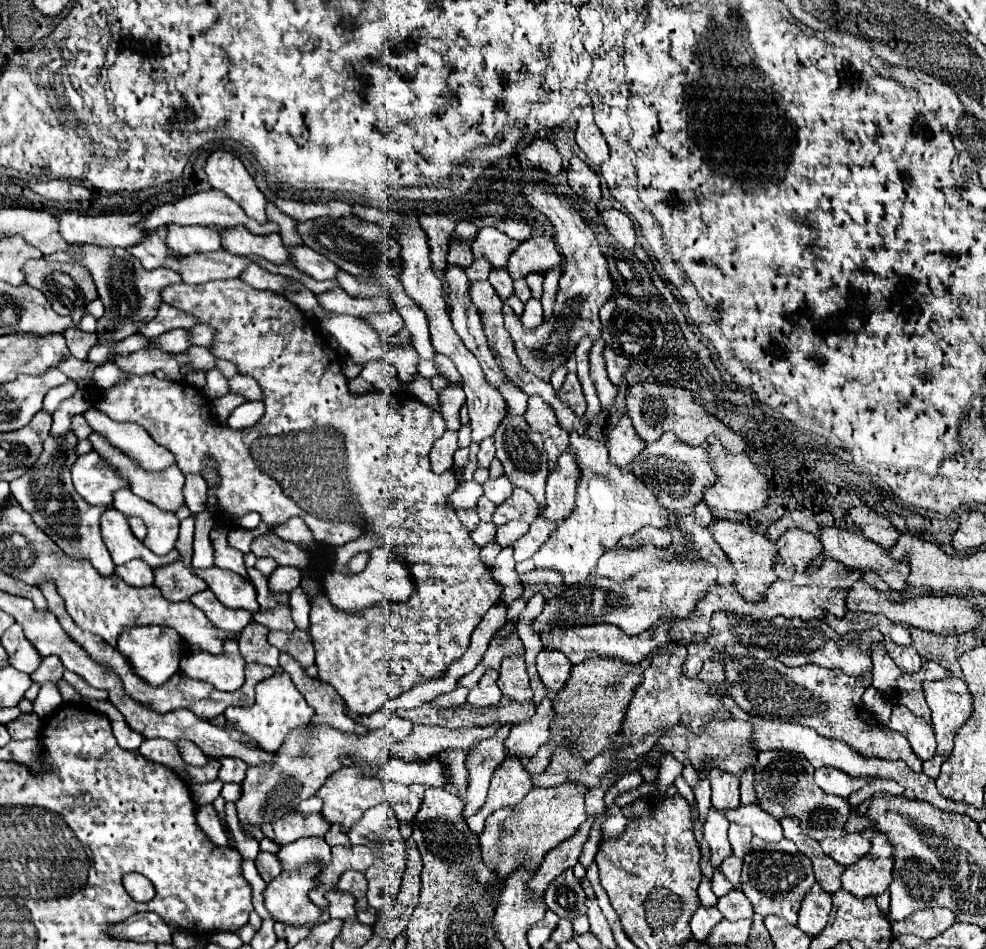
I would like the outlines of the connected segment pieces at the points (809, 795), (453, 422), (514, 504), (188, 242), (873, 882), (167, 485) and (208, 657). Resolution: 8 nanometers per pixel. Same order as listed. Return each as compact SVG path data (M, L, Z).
M784 750L760 752L756 764L756 794L758 806L764 812L772 814L774 818L798 818L802 830L818 842L824 838L844 836L844 822L848 820L850 810L848 800L824 794L824 790L820 790L814 782L814 766L802 754Z
M448 386L440 392L440 414L446 420L448 430L460 430L460 408L464 404L464 390L460 386Z
M514 488L512 496L500 506L496 506L492 520L496 526L502 526L510 520L524 520L532 524L536 518L538 518L538 510L536 510L536 502L532 502L532 496L526 490Z
M170 224L166 246L174 254L196 254L196 252L214 252L222 250L220 232L208 226L180 226Z
M884 834L872 838L872 850L842 874L842 890L856 898L880 896L892 880L892 846Z
M92 432L92 434L90 434L90 442L92 442L92 448L94 448L100 456L104 456L104 460L108 460L112 466L120 468L120 472L122 472L124 478L126 478L126 472L128 472L130 490L132 490L136 496L140 496L140 498L144 498L144 500L156 504L156 506L162 508L162 510L172 510L172 512L176 512L180 506L185 505L184 496L182 494L185 477L181 475L182 472L177 467L176 463L168 466L168 468L164 468L164 470L160 470L160 472L154 472L154 474L152 474L152 472L146 472L144 468L140 468L140 466L138 466L130 456L126 456L124 452L120 454L118 448L114 448L112 444L108 444L108 440L104 440L104 436Z
M224 640L220 654L194 648L180 660L180 670L190 678L212 684L216 690L238 690L244 682L244 660L236 640Z

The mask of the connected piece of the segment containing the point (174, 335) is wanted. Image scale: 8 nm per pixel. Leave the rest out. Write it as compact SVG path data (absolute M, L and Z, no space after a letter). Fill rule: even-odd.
M172 330L172 332L164 332L162 336L158 336L154 340L154 344L164 350L164 352L172 352L172 354L180 354L186 348L190 348L190 340L188 340L188 332L186 330Z

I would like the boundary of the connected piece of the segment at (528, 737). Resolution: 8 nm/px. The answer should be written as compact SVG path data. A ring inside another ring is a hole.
M544 698L540 702L540 706L536 708L536 714L530 720L514 724L510 728L510 734L504 740L504 746L510 750L522 750L522 754L526 754L530 758L532 754L536 754L538 746L548 742L552 718L556 718L556 714L552 710L552 702L548 698Z

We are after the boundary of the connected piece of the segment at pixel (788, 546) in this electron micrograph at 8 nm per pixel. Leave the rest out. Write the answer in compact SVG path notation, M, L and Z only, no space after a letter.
M788 528L776 542L778 556L776 556L776 570L788 568L788 576L796 568L796 572L806 572L810 562L824 552L820 540L804 532L800 528Z

